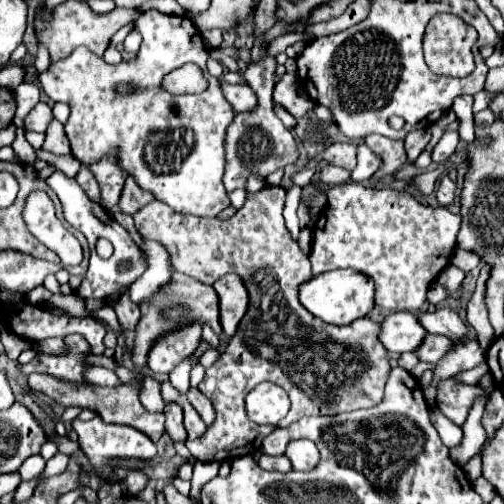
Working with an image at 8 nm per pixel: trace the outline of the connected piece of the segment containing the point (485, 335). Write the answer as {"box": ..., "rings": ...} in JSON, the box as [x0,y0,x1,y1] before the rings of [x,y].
{"box":[467,263,493,349],"rings":[[[483,263],[481,271],[479,271],[479,277],[477,277],[475,291],[473,291],[473,295],[467,303],[467,321],[477,331],[479,345],[483,349],[487,349],[493,343],[493,327],[489,323],[487,307],[485,307],[485,301],[483,301],[485,299],[485,283],[487,283],[489,275],[491,275],[491,265]]]}

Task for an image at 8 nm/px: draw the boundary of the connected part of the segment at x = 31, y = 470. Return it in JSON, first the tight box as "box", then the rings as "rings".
{"box":[19,455,45,481],"rings":[[[31,455],[31,457],[19,467],[19,473],[21,473],[23,481],[29,481],[29,479],[37,477],[43,469],[45,469],[45,459],[43,459],[41,455]]]}

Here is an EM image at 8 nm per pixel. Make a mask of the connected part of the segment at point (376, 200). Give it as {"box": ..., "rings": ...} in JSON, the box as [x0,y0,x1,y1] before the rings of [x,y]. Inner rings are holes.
{"box":[313,181,461,313],"rings":[[[349,181],[327,189],[327,207],[313,227],[313,275],[353,267],[377,285],[377,305],[417,313],[429,285],[449,267],[461,217],[445,207],[425,207],[407,189],[371,189]]]}

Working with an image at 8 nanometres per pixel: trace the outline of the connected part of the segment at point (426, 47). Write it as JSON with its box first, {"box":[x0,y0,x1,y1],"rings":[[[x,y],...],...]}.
{"box":[423,15,477,77],"rings":[[[437,15],[429,21],[423,37],[423,51],[425,61],[429,69],[437,75],[449,75],[449,77],[467,77],[475,67],[471,47],[477,41],[477,31],[469,29],[459,17],[453,15]]]}

